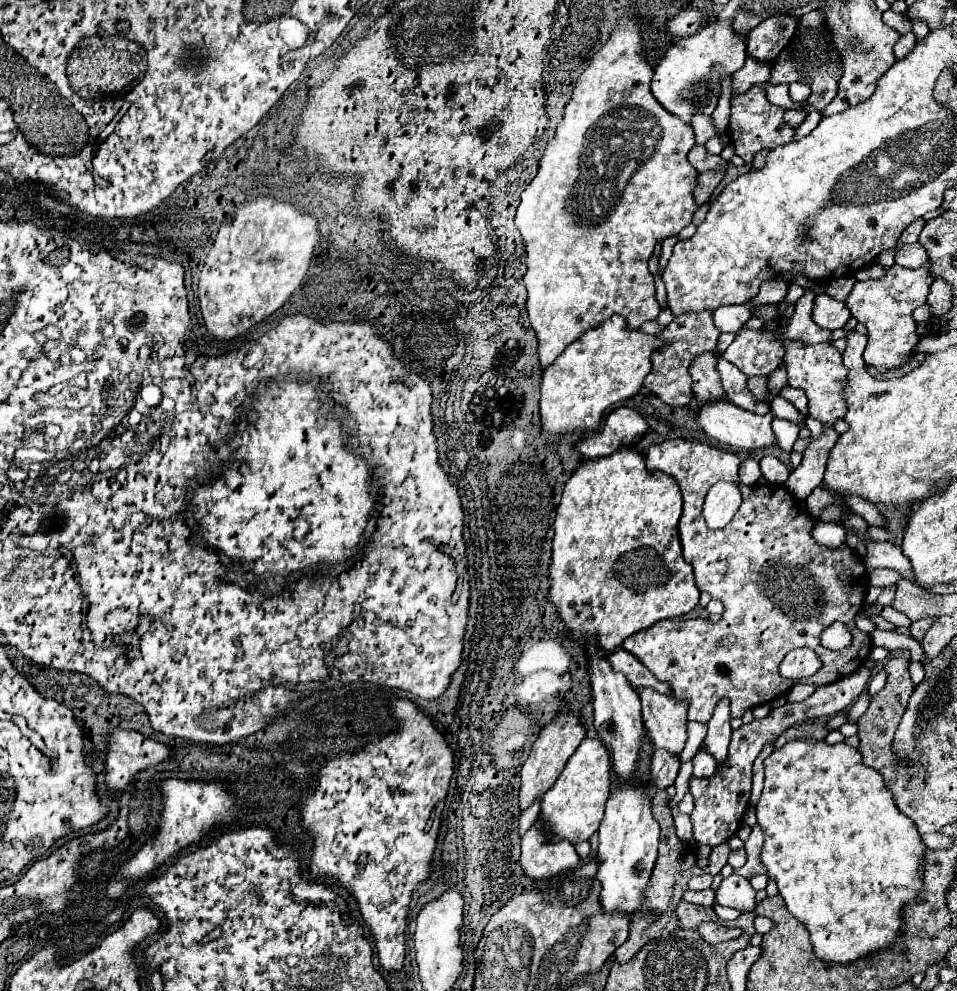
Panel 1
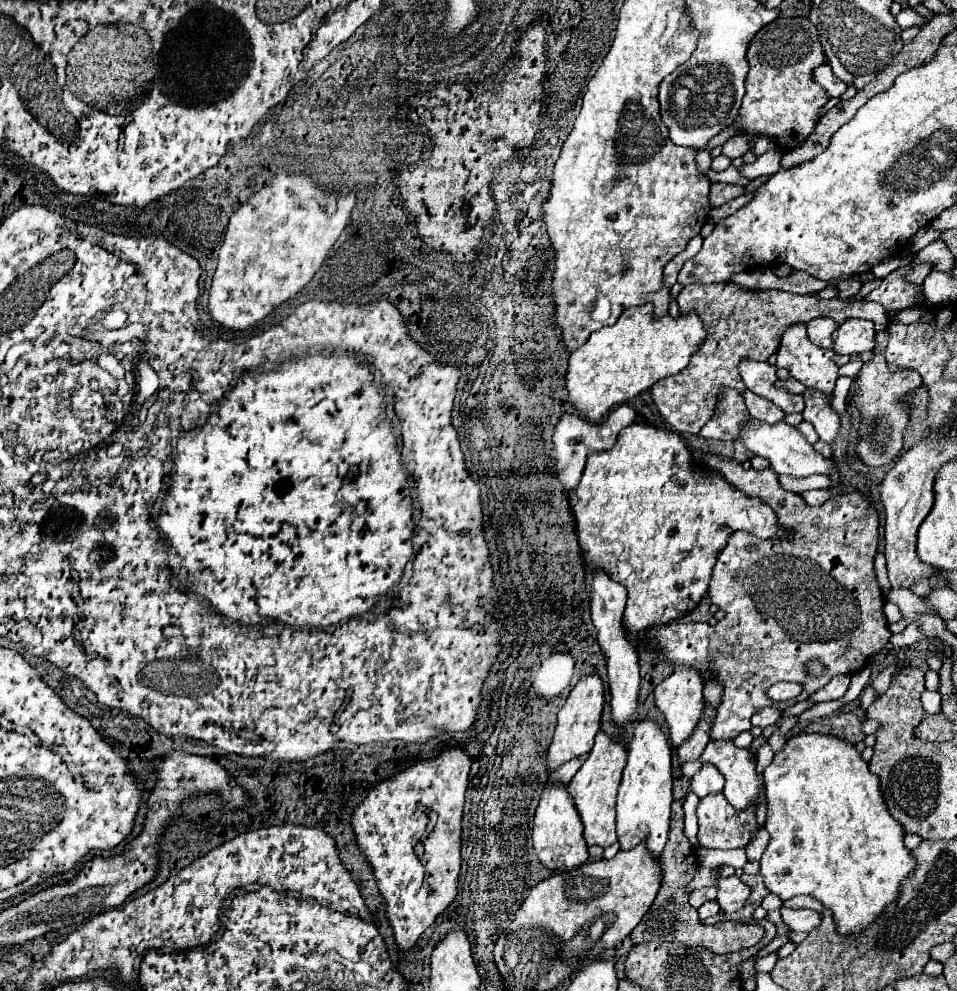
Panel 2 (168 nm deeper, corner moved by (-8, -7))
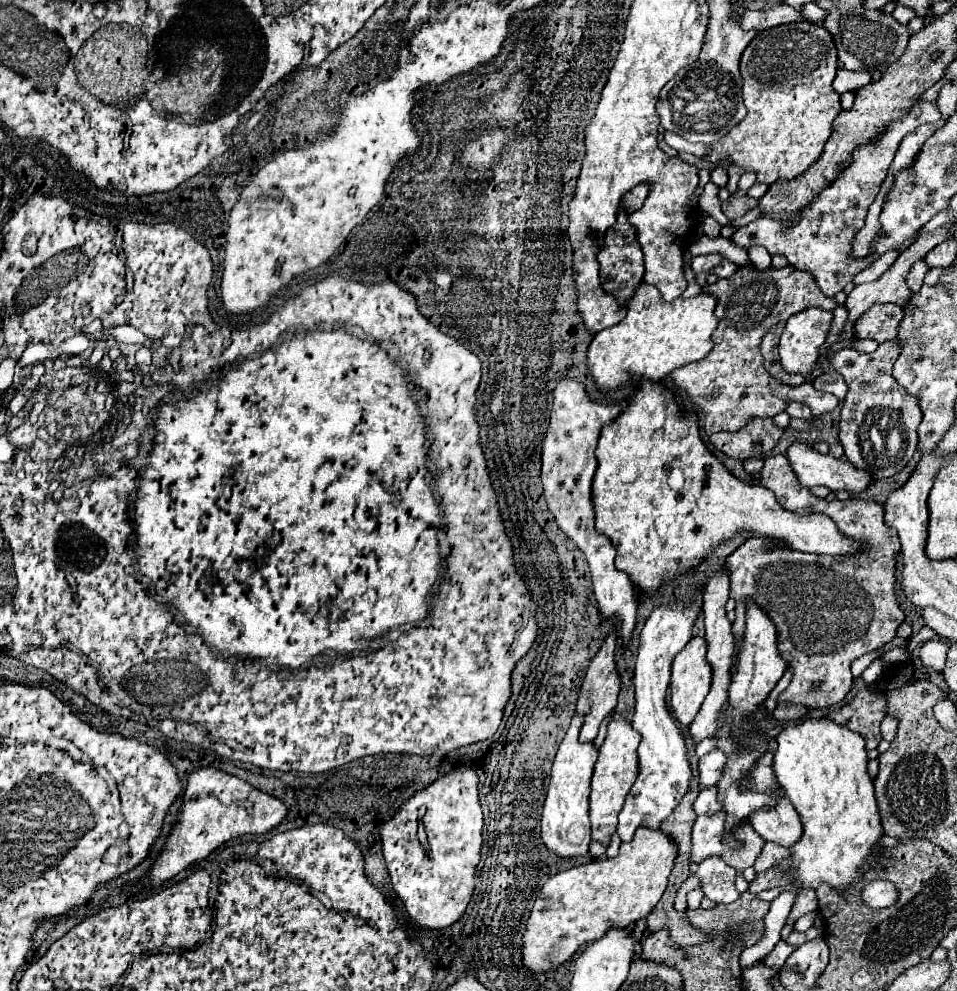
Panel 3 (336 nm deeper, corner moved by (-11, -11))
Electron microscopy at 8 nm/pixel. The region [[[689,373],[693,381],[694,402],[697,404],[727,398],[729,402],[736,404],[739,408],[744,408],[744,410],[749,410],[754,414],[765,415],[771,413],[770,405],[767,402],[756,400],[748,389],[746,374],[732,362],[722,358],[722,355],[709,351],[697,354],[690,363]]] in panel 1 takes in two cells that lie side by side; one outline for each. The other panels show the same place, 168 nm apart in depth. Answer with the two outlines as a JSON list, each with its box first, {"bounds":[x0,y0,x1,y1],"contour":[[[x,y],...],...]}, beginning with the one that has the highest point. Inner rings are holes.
[{"bounds":[689,351,725,404],"contour":[[[705,351],[697,354],[689,366],[693,381],[694,402],[703,404],[725,398],[720,376],[716,370],[717,353]]]},{"bounds":[716,357,771,415],"contour":[[[717,357],[716,370],[720,376],[721,386],[725,392],[725,398],[736,404],[739,408],[754,412],[754,414],[765,415],[771,413],[770,405],[767,402],[756,400],[747,387],[747,376],[732,362]]]}]

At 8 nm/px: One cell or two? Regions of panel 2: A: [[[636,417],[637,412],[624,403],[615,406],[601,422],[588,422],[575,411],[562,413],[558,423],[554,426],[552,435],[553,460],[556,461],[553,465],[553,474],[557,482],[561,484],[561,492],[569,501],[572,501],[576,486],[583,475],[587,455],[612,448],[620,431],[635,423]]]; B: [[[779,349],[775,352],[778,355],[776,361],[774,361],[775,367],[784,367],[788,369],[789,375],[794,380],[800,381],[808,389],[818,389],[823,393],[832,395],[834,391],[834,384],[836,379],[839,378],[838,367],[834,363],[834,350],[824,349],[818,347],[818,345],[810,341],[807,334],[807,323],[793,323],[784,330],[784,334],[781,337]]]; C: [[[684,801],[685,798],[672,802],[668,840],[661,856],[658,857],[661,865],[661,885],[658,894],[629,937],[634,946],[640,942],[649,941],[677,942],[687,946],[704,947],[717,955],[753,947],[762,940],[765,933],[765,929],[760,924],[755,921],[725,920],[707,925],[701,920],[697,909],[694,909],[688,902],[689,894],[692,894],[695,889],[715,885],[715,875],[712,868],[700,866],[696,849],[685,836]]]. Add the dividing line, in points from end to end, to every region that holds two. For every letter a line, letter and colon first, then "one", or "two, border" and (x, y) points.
A: one
B: one
C: two, border (699, 865), (685, 885), (684, 890), (688, 894)

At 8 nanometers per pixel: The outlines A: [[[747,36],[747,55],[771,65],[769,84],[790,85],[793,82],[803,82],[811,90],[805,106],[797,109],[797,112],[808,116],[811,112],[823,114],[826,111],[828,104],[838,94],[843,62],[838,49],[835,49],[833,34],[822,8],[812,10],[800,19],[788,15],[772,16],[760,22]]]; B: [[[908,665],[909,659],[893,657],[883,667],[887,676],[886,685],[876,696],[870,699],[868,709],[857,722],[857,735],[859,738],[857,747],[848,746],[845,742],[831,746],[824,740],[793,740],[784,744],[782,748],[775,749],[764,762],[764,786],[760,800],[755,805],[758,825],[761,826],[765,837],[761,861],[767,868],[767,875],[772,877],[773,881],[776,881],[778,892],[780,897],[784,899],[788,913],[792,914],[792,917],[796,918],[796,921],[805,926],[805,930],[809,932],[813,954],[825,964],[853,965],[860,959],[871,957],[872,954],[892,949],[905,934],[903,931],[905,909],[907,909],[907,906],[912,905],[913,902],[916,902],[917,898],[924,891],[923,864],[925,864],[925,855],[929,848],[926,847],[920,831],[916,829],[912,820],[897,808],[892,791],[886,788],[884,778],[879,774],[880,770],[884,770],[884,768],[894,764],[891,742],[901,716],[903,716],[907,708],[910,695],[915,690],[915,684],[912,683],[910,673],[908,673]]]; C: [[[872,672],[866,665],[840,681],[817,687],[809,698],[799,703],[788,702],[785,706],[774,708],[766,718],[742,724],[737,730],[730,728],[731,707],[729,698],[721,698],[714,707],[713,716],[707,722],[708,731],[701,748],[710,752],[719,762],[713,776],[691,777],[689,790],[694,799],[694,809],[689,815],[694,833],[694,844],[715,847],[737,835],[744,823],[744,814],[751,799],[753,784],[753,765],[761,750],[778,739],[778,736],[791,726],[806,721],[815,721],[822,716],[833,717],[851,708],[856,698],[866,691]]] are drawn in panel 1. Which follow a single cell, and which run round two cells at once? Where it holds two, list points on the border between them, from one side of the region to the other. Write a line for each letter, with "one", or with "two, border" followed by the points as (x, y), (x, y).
A: two, border (799, 19), (792, 37), (770, 64)
B: two, border (857, 746), (861, 760), (878, 772)
C: two, border (732, 730), (726, 757), (719, 763)

